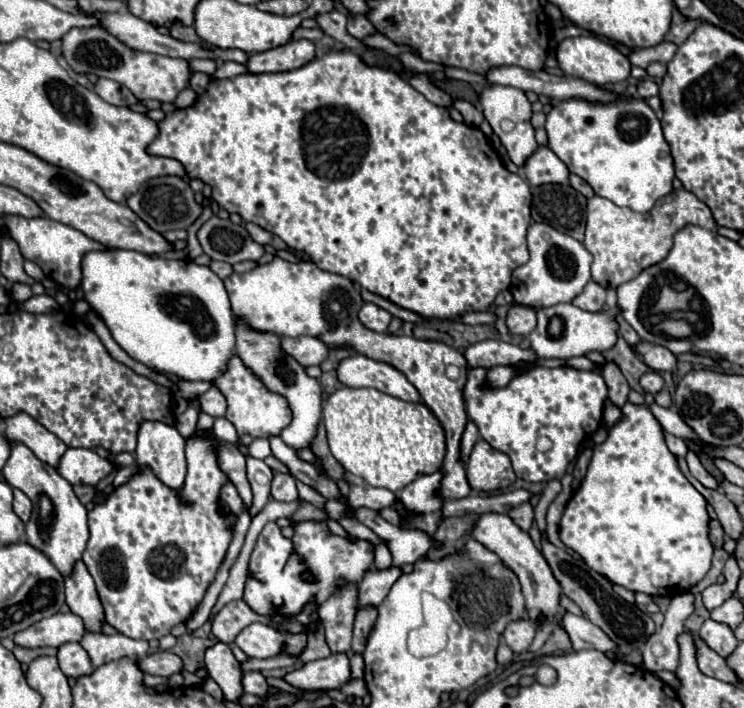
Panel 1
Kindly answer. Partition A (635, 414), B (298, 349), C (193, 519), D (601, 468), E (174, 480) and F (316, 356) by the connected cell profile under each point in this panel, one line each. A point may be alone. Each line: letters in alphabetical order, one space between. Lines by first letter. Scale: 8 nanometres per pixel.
A D
B F
C
E

